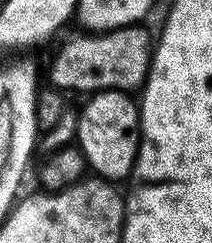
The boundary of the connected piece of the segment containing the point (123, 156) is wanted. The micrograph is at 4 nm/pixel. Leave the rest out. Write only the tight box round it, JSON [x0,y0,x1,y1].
[75,89,142,179]

